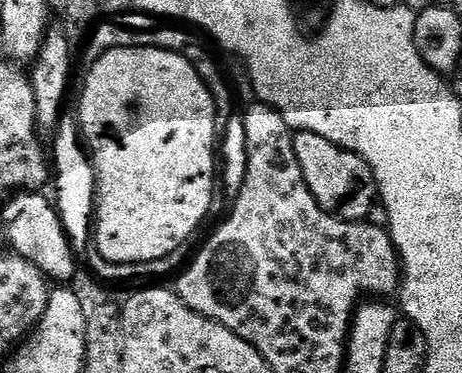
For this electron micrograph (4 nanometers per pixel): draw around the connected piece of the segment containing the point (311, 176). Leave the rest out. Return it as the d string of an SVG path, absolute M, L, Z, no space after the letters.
M316 133L294 134L297 163L305 175L305 183L326 213L334 213L343 221L361 221L370 218L371 208L377 205L377 186L375 175L366 161L347 149L334 145Z

